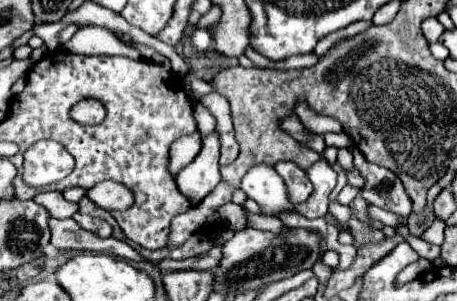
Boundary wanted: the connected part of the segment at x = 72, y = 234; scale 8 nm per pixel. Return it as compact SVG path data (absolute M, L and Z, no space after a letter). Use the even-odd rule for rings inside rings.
M49 219L51 227L51 243L57 249L79 249L93 253L107 253L129 261L145 261L131 245L119 241L115 237L101 239L89 231L85 231L75 219Z

